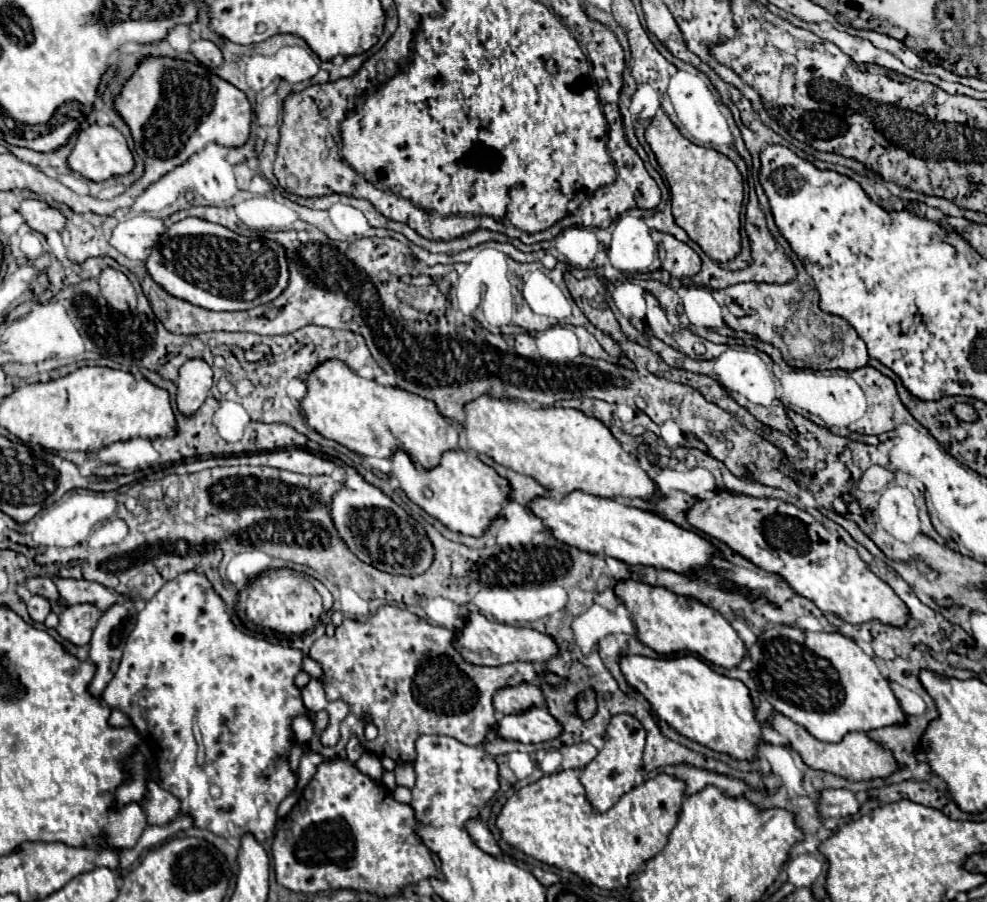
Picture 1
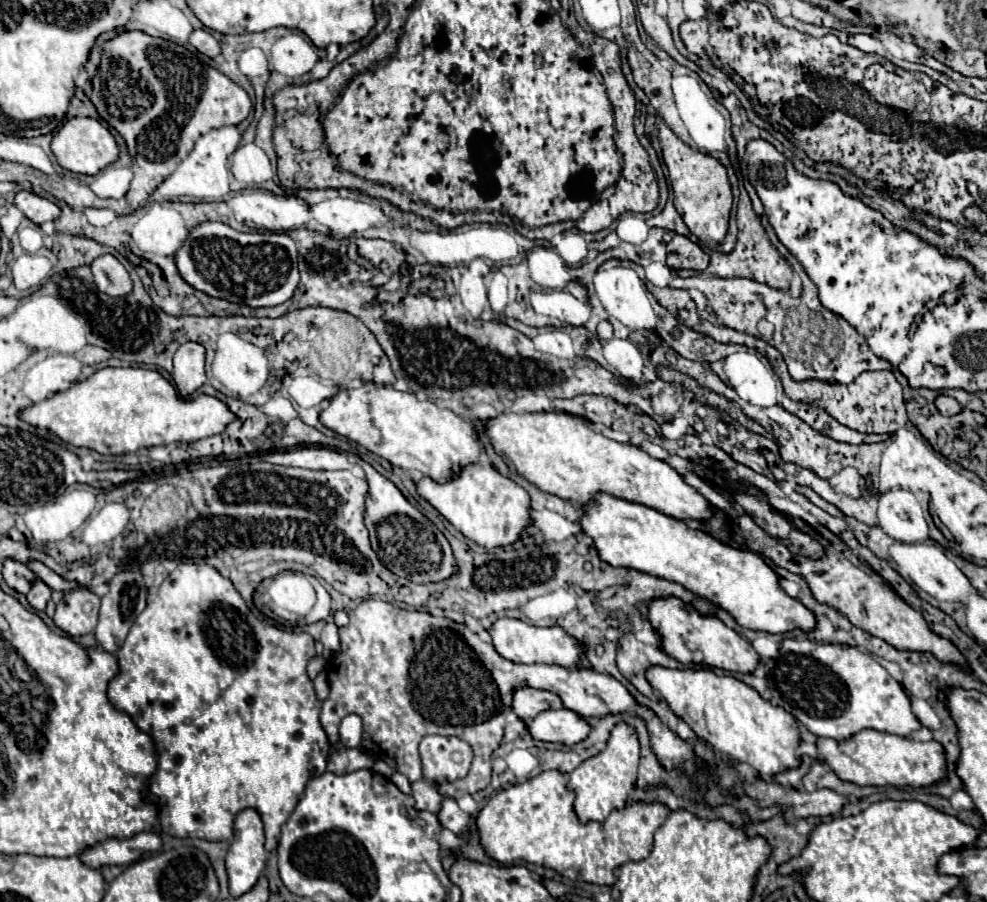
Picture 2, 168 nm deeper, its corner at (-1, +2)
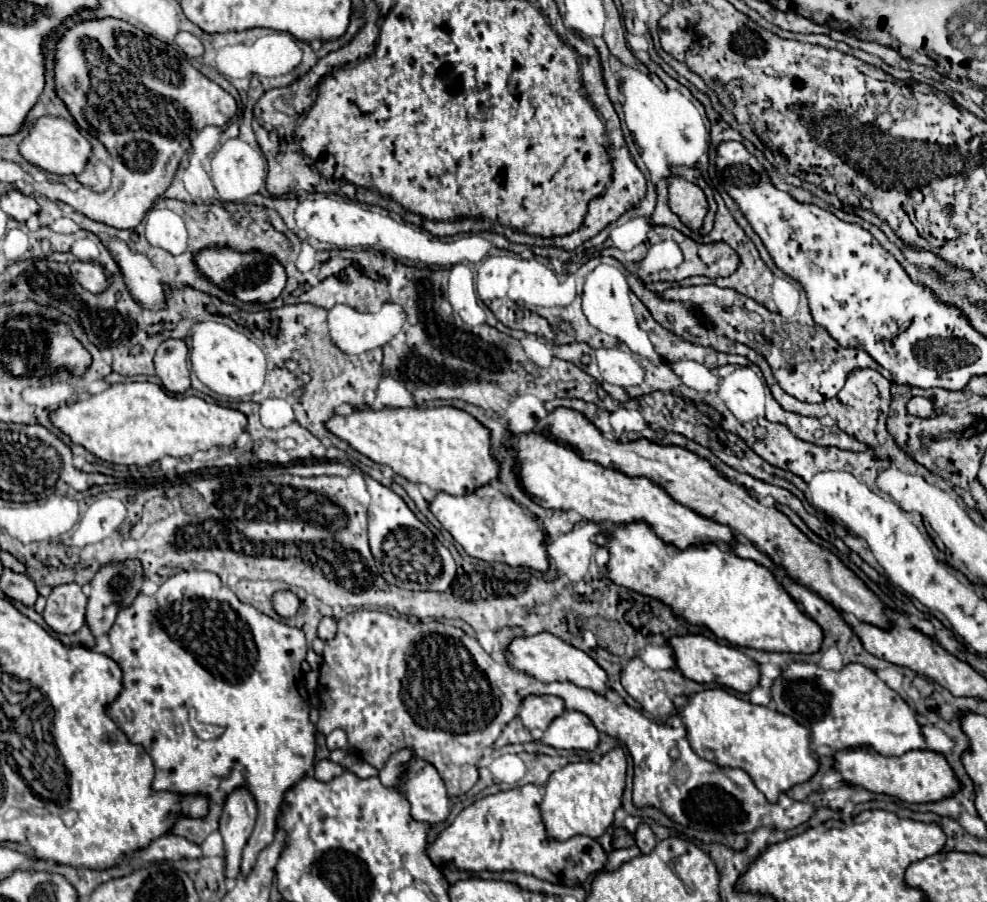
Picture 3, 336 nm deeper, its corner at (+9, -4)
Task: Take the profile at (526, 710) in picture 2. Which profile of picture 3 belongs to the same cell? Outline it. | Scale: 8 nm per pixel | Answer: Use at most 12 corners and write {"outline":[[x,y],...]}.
{"outline":[[530,695],[522,701],[526,729],[544,731],[564,711],[560,697]]}

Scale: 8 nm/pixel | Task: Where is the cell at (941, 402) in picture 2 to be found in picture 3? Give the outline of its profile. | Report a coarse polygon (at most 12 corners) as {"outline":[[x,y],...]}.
{"outline":[[912,397],[906,409],[916,417],[934,413],[930,399]]}

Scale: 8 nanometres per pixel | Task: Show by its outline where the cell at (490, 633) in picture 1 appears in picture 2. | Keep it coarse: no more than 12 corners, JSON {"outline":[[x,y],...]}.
{"outline":[[498,619],[492,645],[512,663],[580,667],[582,647],[560,627]]}

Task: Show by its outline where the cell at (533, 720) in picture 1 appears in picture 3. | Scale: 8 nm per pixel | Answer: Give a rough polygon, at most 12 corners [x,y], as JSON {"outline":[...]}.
{"outline":[[566,711],[546,729],[542,743],[556,749],[598,747],[588,715]]}

